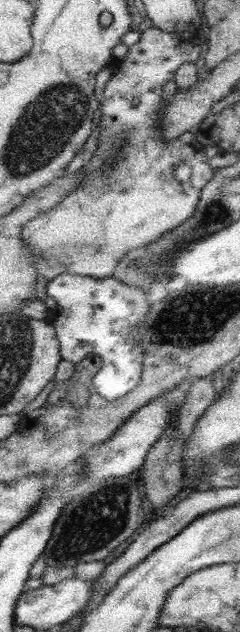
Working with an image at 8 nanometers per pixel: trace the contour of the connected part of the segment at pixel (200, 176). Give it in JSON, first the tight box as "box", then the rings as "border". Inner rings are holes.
{"box":[22,23,214,310],"border":[[[201,23],[201,27],[194,33],[178,32],[168,35],[160,29],[155,27],[145,28],[140,32],[140,41],[134,43],[132,46],[127,47],[125,59],[118,63],[117,73],[110,76],[109,80],[105,83],[102,91],[104,100],[102,106],[100,106],[100,136],[97,140],[97,148],[93,151],[93,154],[82,166],[82,173],[84,173],[84,180],[80,181],[72,191],[69,191],[54,207],[50,210],[46,210],[43,214],[37,215],[27,221],[26,225],[22,227],[22,240],[29,247],[32,254],[33,262],[36,266],[36,277],[35,277],[35,296],[36,299],[40,300],[50,310],[55,309],[55,301],[47,294],[46,284],[57,275],[60,274],[72,274],[93,277],[96,279],[107,278],[114,276],[119,268],[117,261],[126,253],[136,253],[141,250],[142,247],[146,246],[146,243],[151,243],[154,239],[157,239],[162,235],[162,231],[170,231],[172,227],[184,223],[195,210],[198,200],[201,195],[201,187],[208,183],[212,179],[214,171],[208,166],[207,158],[204,156],[205,148],[199,142],[199,136],[195,132],[189,132],[180,134],[178,137],[165,141],[161,137],[161,127],[159,127],[159,117],[161,116],[161,109],[165,106],[165,102],[160,98],[160,91],[162,84],[168,80],[173,79],[173,73],[180,67],[180,65],[186,62],[193,63],[198,59],[198,53],[200,51],[200,45],[202,43],[202,37],[206,38],[206,27]],[[195,34],[196,39],[188,41],[190,36]]]}

